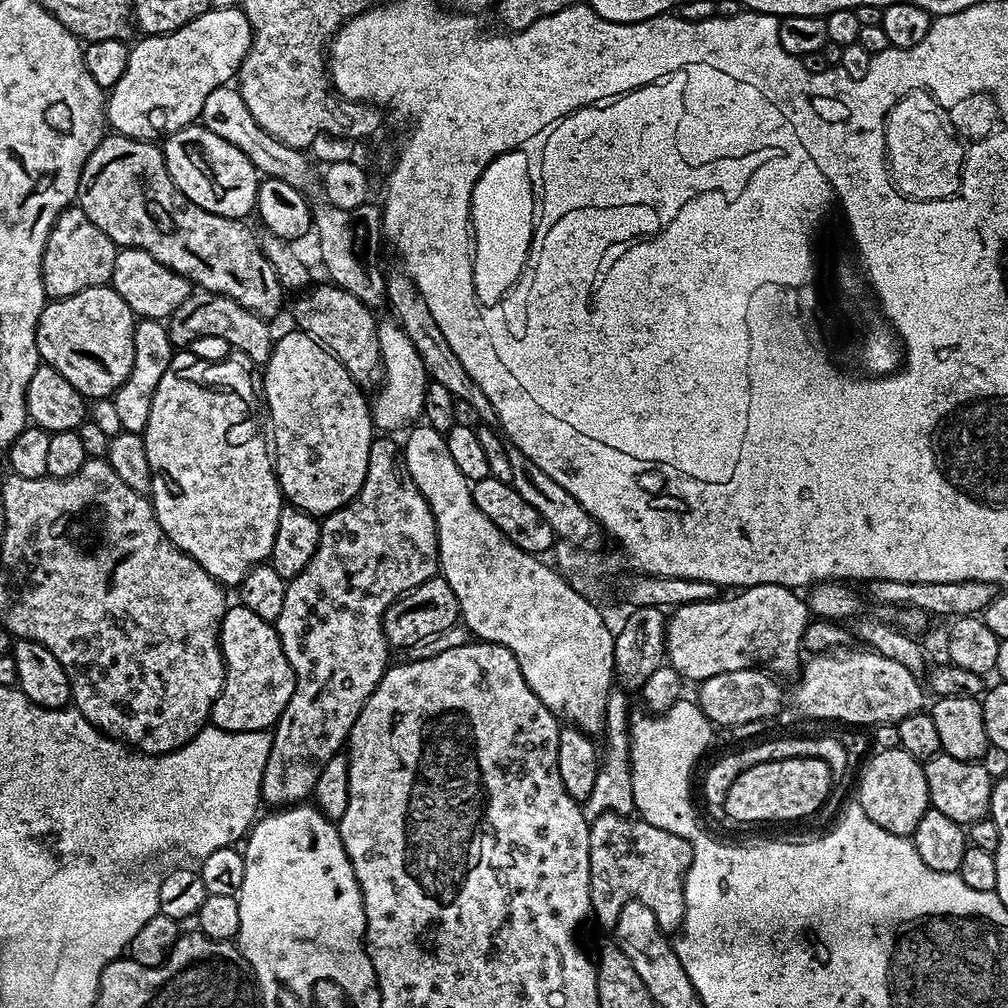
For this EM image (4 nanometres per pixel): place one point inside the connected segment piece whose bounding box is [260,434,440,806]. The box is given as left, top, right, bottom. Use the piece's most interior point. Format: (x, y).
(382, 544)

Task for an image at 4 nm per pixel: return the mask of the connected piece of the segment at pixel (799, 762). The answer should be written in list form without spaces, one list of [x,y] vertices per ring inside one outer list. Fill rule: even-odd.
[[[795,756],[762,762],[734,778],[734,786],[726,790],[722,812],[740,824],[752,824],[755,820],[800,820],[803,816],[814,815],[823,806],[832,783],[832,771],[822,758]]]

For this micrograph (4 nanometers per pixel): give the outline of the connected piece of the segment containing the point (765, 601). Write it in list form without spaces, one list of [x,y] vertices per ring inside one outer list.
[[[761,582],[753,588],[745,588],[737,591],[735,594],[728,594],[728,597],[707,600],[706,602],[690,602],[689,604],[680,604],[677,608],[671,609],[670,615],[667,617],[668,629],[666,630],[666,638],[664,639],[664,651],[666,660],[674,670],[683,677],[685,681],[701,682],[714,675],[725,674],[731,671],[742,670],[743,668],[756,668],[757,666],[768,666],[771,660],[776,660],[776,668],[784,676],[795,677],[802,668],[802,645],[804,642],[804,631],[807,630],[810,623],[810,613],[808,611],[807,599],[799,591],[782,586],[779,582]]]

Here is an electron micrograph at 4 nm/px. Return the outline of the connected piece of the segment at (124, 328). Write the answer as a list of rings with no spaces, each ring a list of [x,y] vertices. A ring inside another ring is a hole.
[[[110,286],[87,288],[61,300],[49,299],[36,327],[41,361],[58,370],[81,396],[93,401],[111,397],[130,378],[134,366],[136,321],[130,306]]]

